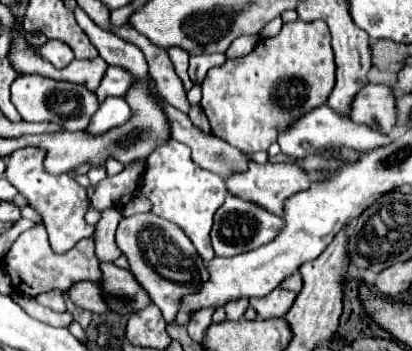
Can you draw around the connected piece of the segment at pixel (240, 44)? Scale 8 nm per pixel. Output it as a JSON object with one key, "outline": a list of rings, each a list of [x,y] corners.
{"outline":[[[244,35],[244,37],[238,37],[226,51],[226,57],[228,59],[234,59],[234,57],[240,57],[240,55],[246,55],[250,53],[250,49],[260,41],[258,35]]]}

